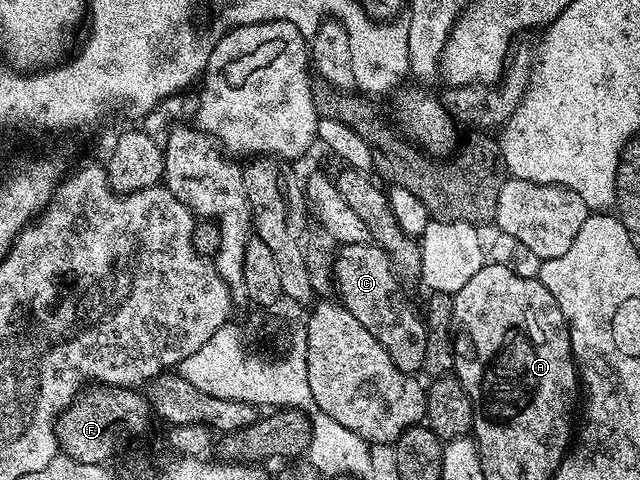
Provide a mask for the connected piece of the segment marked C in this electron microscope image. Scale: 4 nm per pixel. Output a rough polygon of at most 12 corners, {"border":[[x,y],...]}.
{"border":[[384,249],[336,251],[339,300],[404,373],[426,359],[425,318]]}

